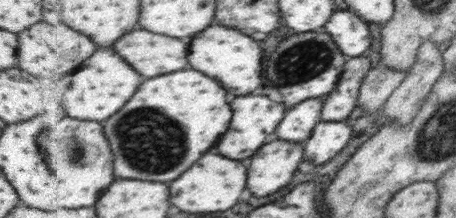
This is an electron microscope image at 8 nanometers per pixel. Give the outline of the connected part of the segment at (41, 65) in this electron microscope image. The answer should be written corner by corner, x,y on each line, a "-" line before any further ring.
36,22
34,26
30,26
18,34
16,66
36,78
66,76
68,72
76,70
84,60
88,60
94,52
96,52
96,44
88,36
72,30
70,26
66,26
66,24
48,26
46,22

